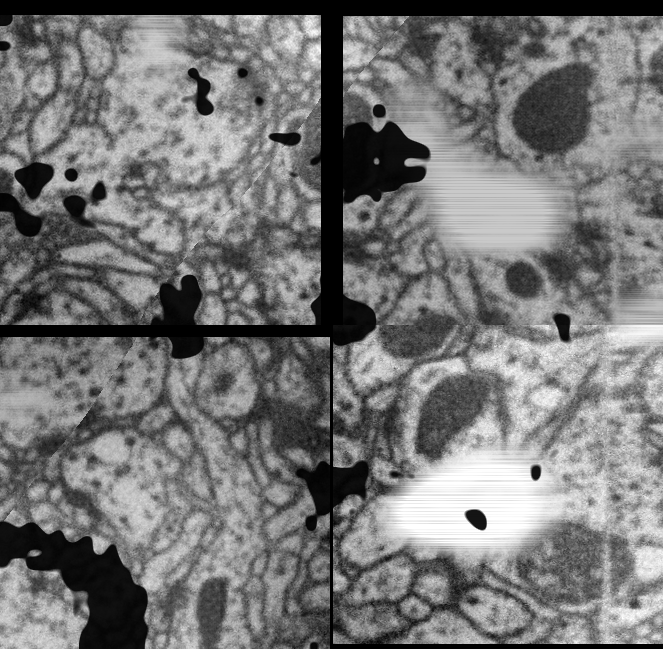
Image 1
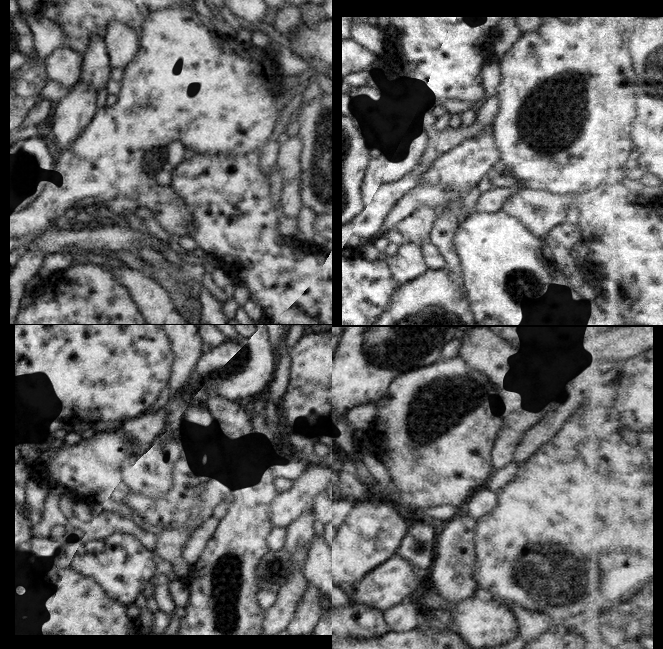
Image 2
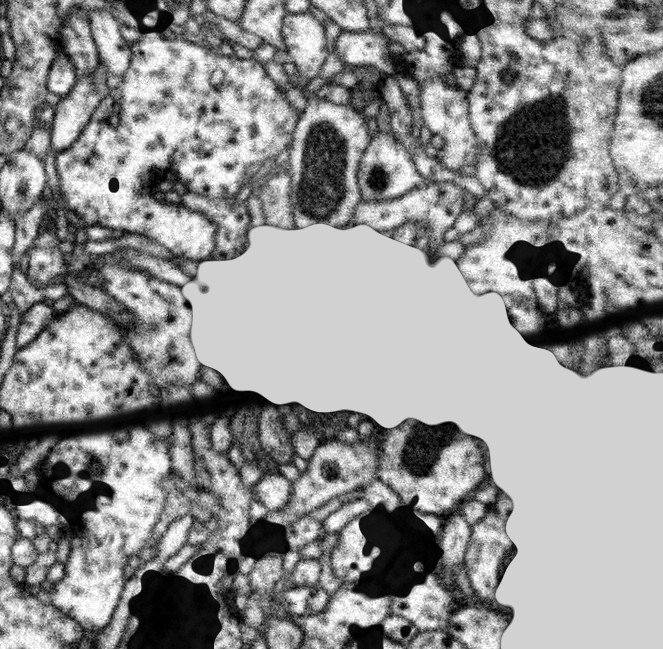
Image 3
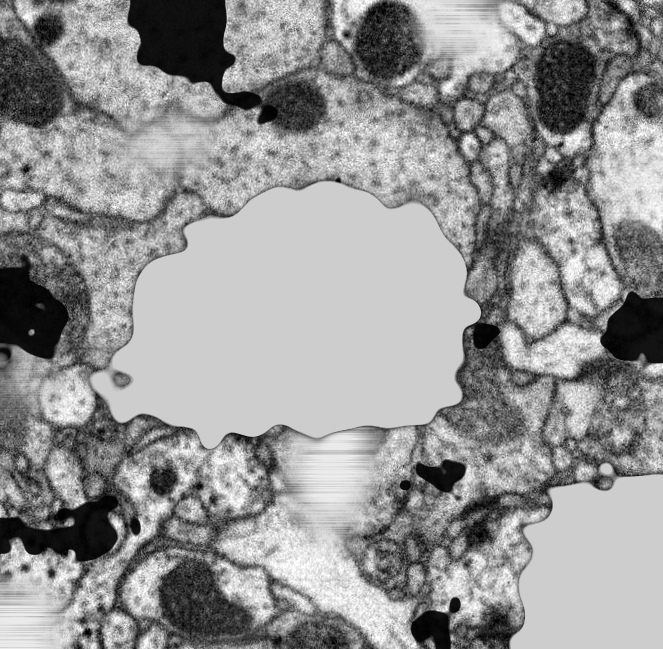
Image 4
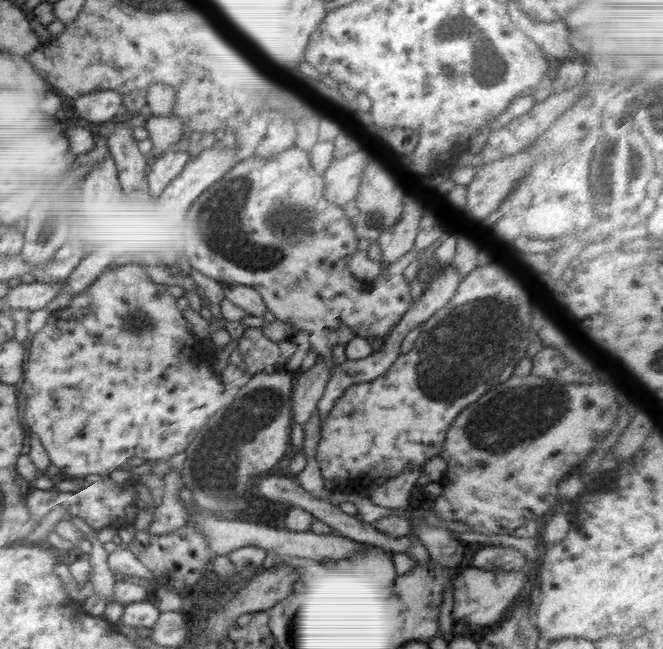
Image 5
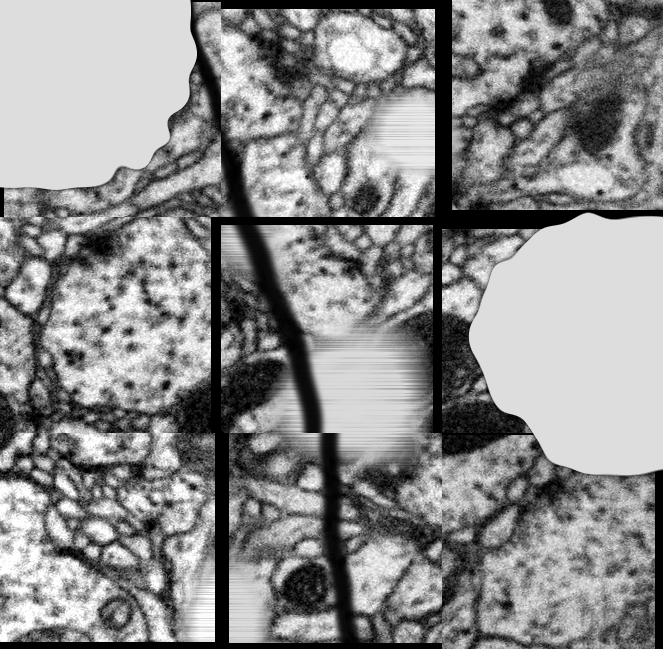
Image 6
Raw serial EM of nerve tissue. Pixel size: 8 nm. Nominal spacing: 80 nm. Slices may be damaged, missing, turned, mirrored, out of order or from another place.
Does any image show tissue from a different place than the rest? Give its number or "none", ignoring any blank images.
4

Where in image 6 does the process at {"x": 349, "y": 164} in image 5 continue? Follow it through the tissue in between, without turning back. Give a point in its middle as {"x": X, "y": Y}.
{"x": 328, "y": 171}

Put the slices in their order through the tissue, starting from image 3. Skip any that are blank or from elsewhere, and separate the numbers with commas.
3, 1, 2, 6, 5

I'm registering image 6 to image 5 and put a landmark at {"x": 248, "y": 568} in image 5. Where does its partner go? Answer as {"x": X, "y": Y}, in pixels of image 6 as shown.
{"x": 250, "y": 520}

